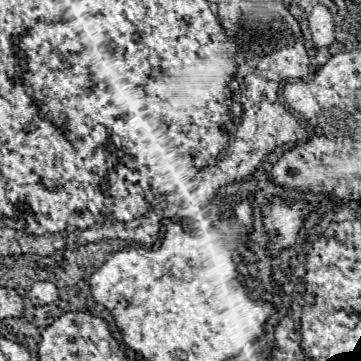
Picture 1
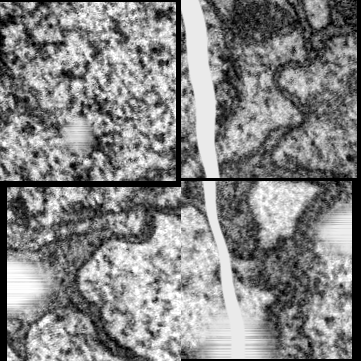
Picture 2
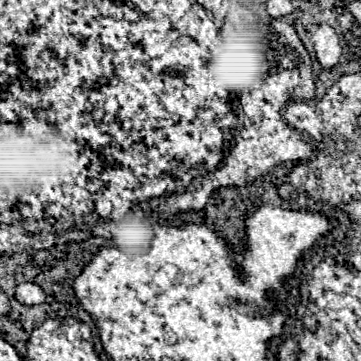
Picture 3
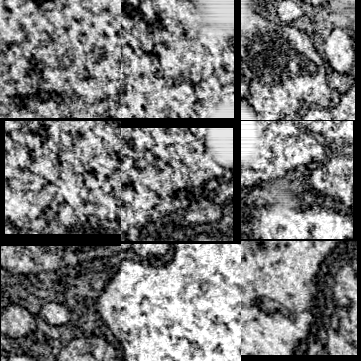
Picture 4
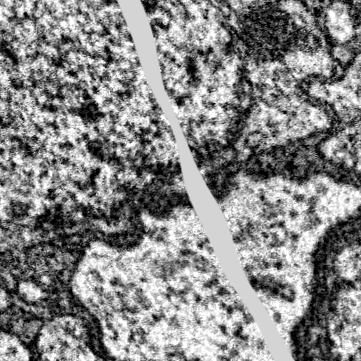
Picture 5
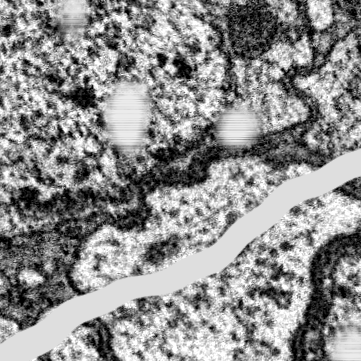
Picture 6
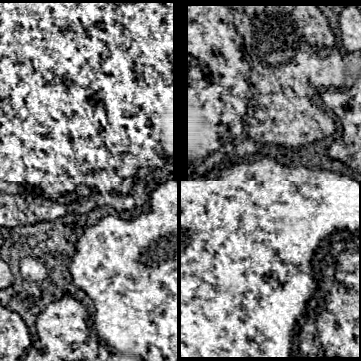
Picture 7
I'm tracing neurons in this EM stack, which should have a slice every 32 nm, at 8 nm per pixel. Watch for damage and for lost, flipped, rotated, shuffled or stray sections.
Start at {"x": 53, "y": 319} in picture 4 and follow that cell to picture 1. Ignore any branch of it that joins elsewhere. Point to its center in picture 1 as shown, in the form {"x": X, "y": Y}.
{"x": 41, "y": 294}

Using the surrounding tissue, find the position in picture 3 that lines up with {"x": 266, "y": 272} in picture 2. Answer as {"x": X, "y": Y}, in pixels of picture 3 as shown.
{"x": 262, "y": 305}

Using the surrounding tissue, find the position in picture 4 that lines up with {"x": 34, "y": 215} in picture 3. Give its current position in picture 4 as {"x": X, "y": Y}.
{"x": 61, "y": 223}

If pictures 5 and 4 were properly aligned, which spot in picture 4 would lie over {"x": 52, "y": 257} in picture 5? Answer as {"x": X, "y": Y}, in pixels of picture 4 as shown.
{"x": 78, "y": 277}

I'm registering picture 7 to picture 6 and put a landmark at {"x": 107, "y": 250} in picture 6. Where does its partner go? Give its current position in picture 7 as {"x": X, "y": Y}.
{"x": 111, "y": 245}

